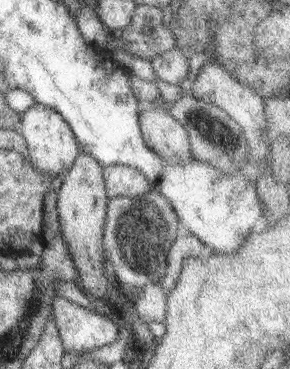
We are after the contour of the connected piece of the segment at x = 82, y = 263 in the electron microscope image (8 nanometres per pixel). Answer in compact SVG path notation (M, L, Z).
M80 149L72 168L64 173L65 177L57 193L57 212L60 221L60 234L80 272L84 291L108 302L112 286L104 273L105 250L103 243L104 226L107 214L108 195L103 178L104 165L96 158Z

